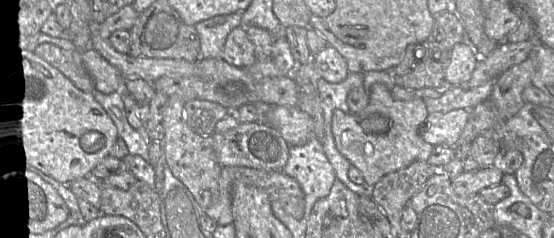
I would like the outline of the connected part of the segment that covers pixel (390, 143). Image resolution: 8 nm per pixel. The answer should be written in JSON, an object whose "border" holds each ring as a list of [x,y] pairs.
{"border":[[[381,83],[373,84],[368,95],[367,106],[358,113],[333,111],[332,134],[338,151],[361,171],[367,185],[374,186],[386,174],[417,160],[427,161],[434,146],[421,137],[421,126],[429,114],[423,99],[396,100]]]}

